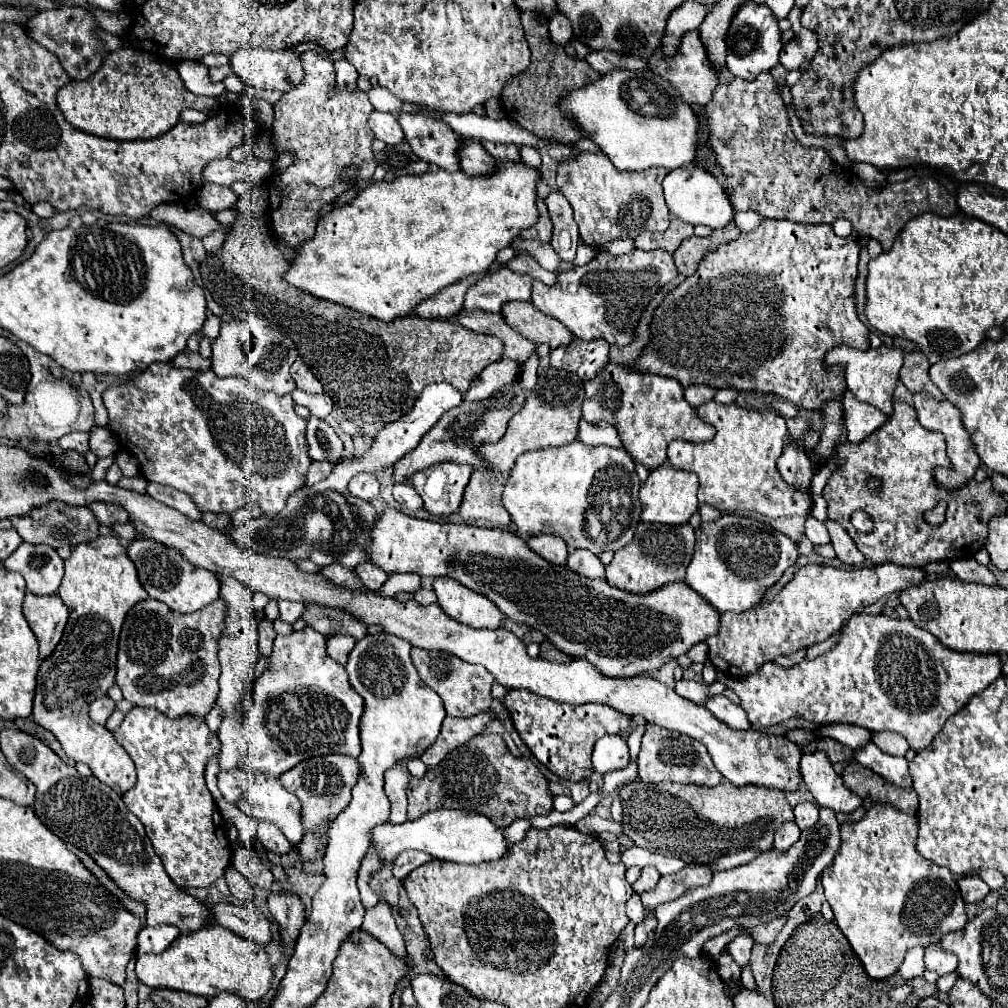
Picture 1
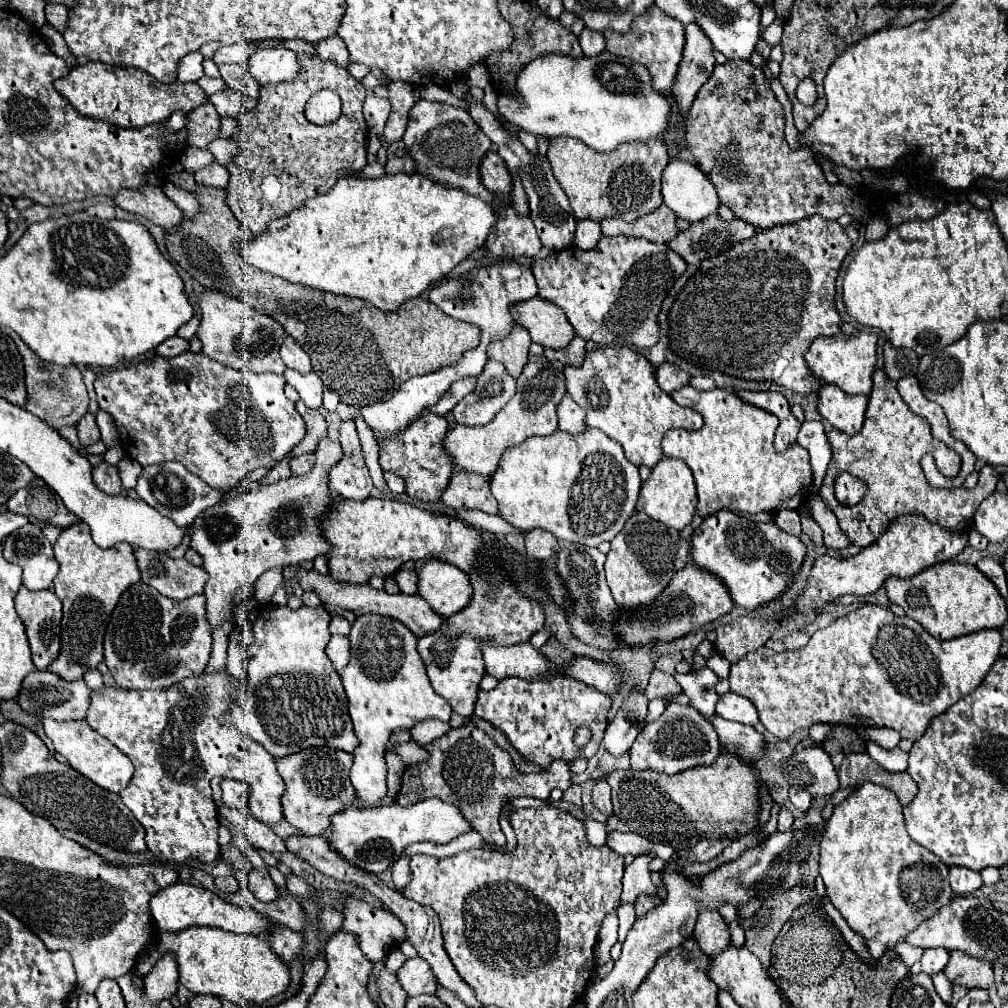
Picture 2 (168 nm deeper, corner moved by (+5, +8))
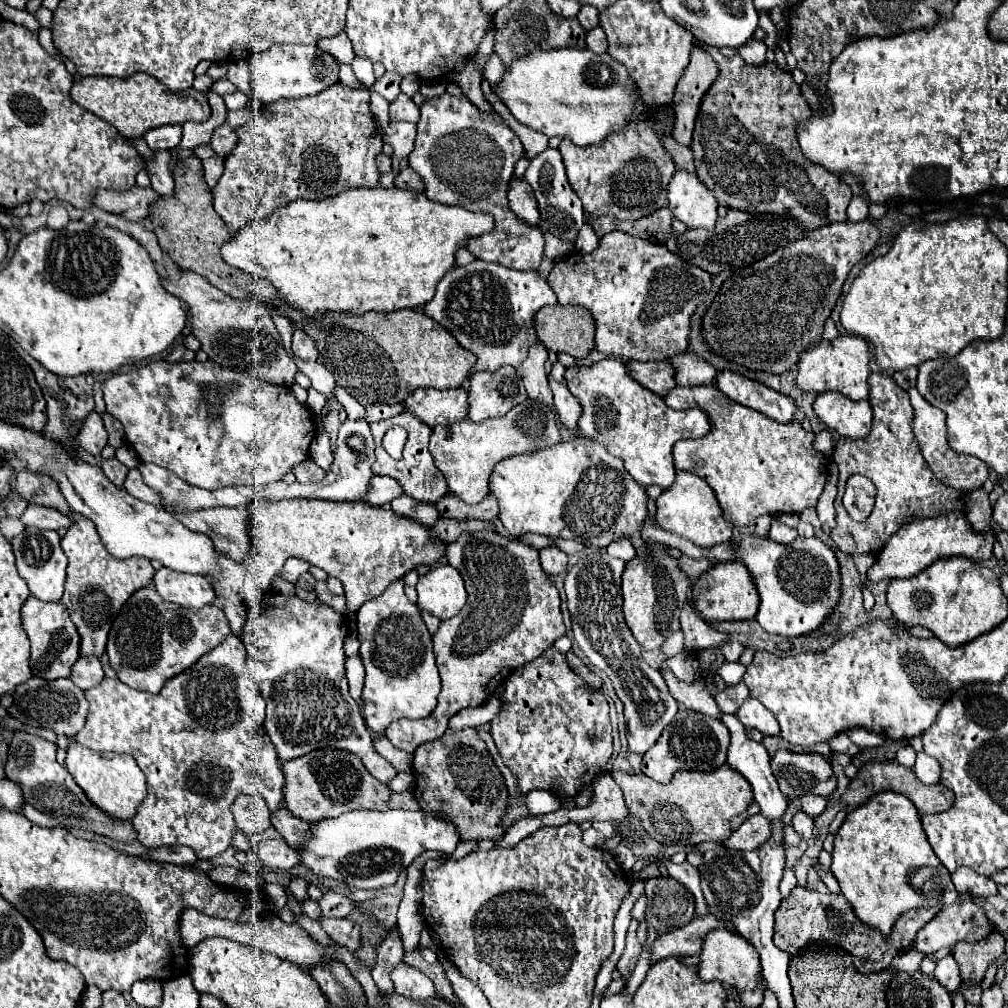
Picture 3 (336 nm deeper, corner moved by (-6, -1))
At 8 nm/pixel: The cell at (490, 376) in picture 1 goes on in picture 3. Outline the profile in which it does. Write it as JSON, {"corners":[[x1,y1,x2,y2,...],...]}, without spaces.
{"corners":[[417,388,405,400,407,412,417,414,427,426,451,426,467,418,469,394,467,388,435,390,435,388]]}

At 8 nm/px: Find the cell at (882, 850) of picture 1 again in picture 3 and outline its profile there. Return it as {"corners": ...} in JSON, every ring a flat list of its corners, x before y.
{"corners":[[879,792,873,798,869,798,863,806,851,810,835,836,835,848,831,856,831,872,835,874,841,886,841,894,853,906,857,918,861,918,865,926,881,930,885,938,889,938,889,930,893,930,897,918,907,910,921,906,937,906,937,902,941,902,941,908,945,908,957,902,959,898,959,892,951,882,949,870,945,870,945,866,939,862,939,858,927,842,915,804,897,792]]}

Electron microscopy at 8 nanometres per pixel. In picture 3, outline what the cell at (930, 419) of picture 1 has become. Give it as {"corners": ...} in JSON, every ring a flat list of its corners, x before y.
{"corners":[[915,388,909,390,909,398,911,398,911,406,915,410,915,420,913,420,913,432,915,438,919,440,923,458,927,460,929,468,933,470,933,474,949,488,961,490,961,492,973,492,977,488,983,486,983,482,989,478,989,468,985,462,981,462,979,458,973,456,963,456,957,454,949,442,947,442,947,426,945,426,945,412,937,410,935,406,931,406]]}

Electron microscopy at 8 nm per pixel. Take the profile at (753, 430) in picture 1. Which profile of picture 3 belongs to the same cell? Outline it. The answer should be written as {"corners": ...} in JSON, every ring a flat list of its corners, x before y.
{"corners":[[677,386,665,396,665,404,701,408,709,416,711,432,703,438,679,440,673,446,673,458,677,470,697,474,713,488,727,522,753,526,763,514,799,514,817,504,827,482,827,460,811,448,813,432,805,432,799,422,775,422,733,402,715,386]]}

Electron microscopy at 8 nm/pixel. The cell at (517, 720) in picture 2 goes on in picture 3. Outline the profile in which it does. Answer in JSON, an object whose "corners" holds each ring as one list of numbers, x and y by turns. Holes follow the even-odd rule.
{"corners":[[553,646,545,650,533,662,517,668,505,682,505,694,501,696,501,710,491,722,491,736,501,752,505,764,517,776,517,788,527,794,535,788,551,790,557,798,575,796,579,788,593,782,595,776,605,768,613,752,609,704,601,690,589,686,579,678,565,662,565,656],[589,736,599,736,599,744,591,744]]}

